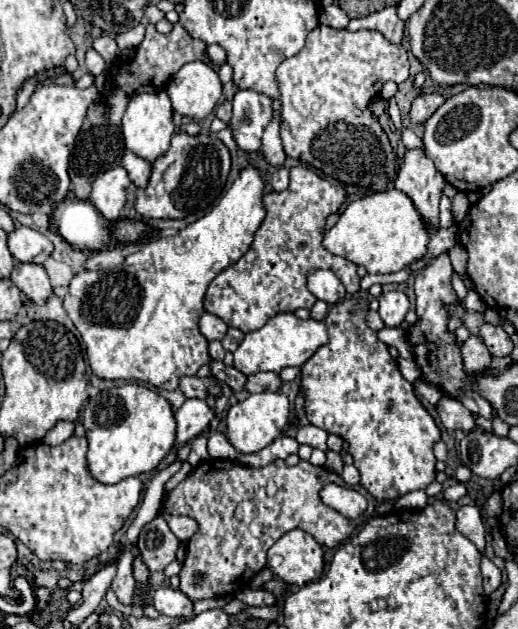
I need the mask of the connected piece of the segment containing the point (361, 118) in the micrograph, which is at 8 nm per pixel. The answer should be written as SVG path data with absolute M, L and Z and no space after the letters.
M318 25L308 35L306 47L298 55L286 59L276 71L276 81L282 95L280 135L286 155L300 159L342 183L356 183L374 191L386 189L394 183L396 163L388 137L378 121L370 115L368 103L380 93L384 81L408 81L408 77L406 49L402 45L392 45L388 39L384 39L382 33L348 33L346 29L338 31L328 29L326 25Z

